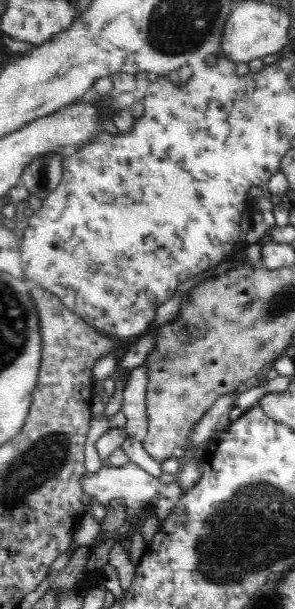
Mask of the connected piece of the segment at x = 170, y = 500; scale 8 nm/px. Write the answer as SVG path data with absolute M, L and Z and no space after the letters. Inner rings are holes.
M129 463L125 469L114 469L111 466L102 465L96 473L85 472L79 483L83 487L83 494L92 496L97 499L99 504L105 506L109 500L120 498L126 508L127 517L130 517L129 534L137 531L139 522L146 518L149 512L149 506L155 505L157 520L164 521L175 507L178 500L185 494L185 487L175 482L163 483L158 477L151 476L149 472L143 470L143 467ZM141 520L141 521L139 521Z

